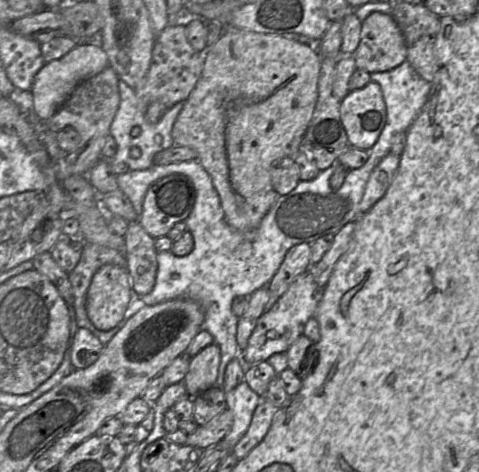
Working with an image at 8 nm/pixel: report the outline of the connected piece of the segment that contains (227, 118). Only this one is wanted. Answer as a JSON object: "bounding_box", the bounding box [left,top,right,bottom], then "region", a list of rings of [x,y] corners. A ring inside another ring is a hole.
{"bounding_box":[171,26,322,232],"region":[[[225,26],[224,31],[213,45],[206,47],[201,76],[188,98],[184,101],[183,108],[173,124],[171,135],[174,141],[173,146],[186,146],[196,151],[197,161],[210,176],[219,195],[226,222],[237,231],[250,232],[259,226],[278,196],[271,181],[272,163],[283,157],[293,157],[300,151],[301,140],[314,114],[317,102],[322,56],[318,50],[313,50],[298,41],[287,39],[282,34],[256,33],[232,26]]]}

